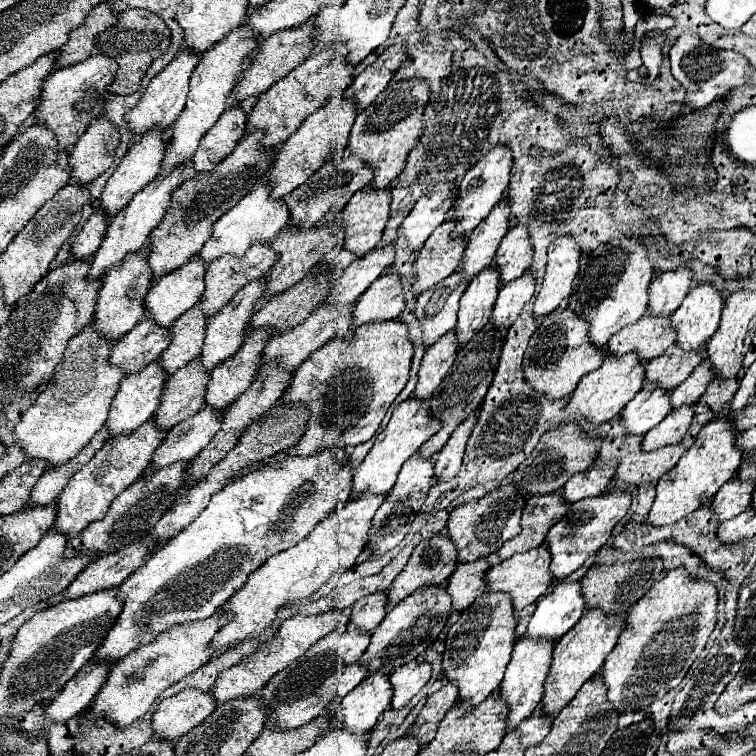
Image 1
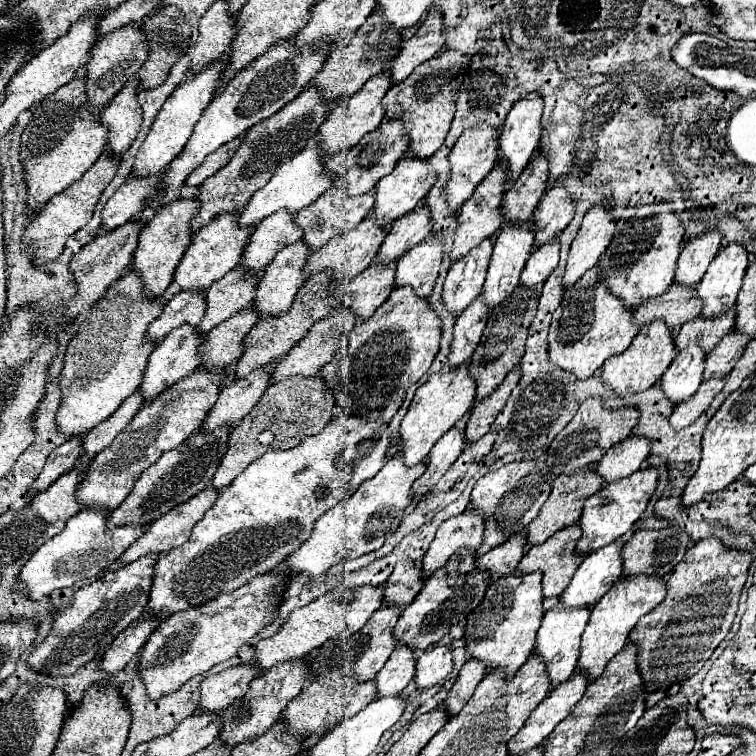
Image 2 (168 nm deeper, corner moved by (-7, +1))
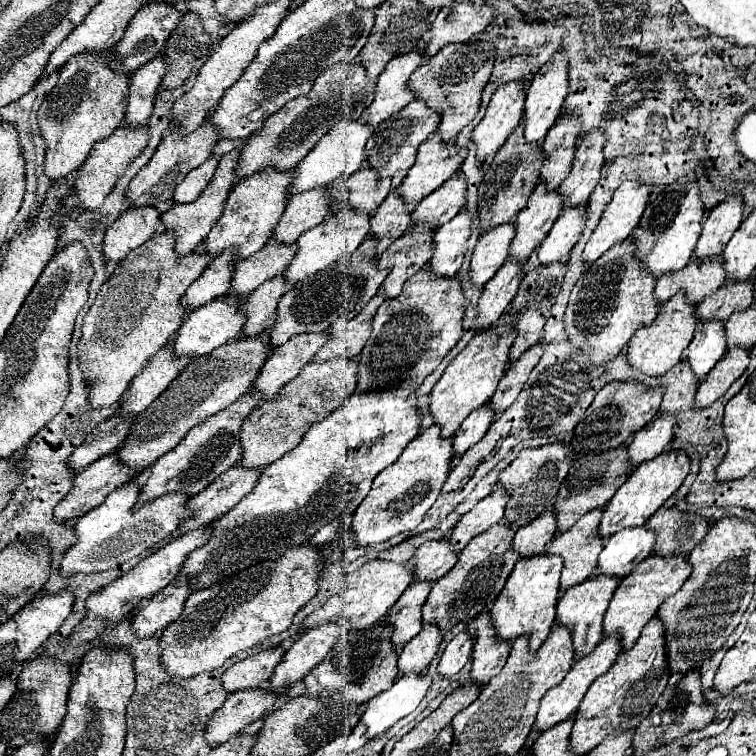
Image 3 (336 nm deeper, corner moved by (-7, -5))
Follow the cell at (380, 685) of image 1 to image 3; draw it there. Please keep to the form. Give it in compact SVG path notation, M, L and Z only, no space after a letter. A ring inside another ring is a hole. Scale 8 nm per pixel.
M424 625L422 631L414 639L410 639L398 655L400 675L424 671L438 653L440 643L442 643L440 629L436 629L436 625Z

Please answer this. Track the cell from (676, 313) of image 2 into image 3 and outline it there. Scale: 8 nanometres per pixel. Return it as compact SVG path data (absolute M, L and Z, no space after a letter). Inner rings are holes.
M720 255L712 261L696 261L692 257L680 273L668 273L656 283L656 299L660 303L674 297L680 289L692 303L700 303L704 297L712 295L724 283L724 265L720 265Z

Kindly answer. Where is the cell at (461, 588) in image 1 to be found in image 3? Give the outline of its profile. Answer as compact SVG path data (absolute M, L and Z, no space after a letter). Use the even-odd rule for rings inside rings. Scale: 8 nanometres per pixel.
M548 507L540 517L532 519L528 525L520 527L512 549L520 555L538 555L546 551L546 545L556 535L556 509Z

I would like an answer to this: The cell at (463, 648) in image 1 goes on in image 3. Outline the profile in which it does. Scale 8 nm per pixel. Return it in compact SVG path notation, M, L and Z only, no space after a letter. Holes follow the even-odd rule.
M542 553L542 555L518 559L512 575L508 577L502 593L498 595L492 607L492 617L494 617L498 639L514 641L526 635L530 637L530 649L538 649L542 645L542 641L548 637L556 619L560 569L562 569L562 561L556 555Z

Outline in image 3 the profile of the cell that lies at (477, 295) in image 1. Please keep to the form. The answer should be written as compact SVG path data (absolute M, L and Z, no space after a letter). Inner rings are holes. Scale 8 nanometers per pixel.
M542 181L532 191L526 207L516 217L516 237L510 245L510 257L528 259L528 255L532 255L548 235L560 211L560 195L556 191L548 191L546 181Z

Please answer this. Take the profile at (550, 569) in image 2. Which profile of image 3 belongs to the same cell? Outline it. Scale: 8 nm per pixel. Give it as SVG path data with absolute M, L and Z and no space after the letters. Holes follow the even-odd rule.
M594 509L586 513L574 527L554 537L546 549L548 555L560 555L564 559L560 577L562 589L570 589L594 573L600 549L604 549L604 539L598 535L602 511L604 509Z

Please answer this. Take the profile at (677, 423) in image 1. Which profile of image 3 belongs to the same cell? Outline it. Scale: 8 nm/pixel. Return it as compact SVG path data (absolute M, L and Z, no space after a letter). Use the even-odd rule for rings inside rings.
M740 347L726 349L724 357L714 365L714 369L706 375L706 379L698 387L696 405L708 407L718 397L722 397L728 391L728 387L746 371L748 363L750 363L750 349Z

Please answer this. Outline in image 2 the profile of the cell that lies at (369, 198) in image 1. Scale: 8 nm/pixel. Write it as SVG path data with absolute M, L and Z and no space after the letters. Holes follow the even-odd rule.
M406 153L400 163L396 163L394 171L388 173L384 179L380 179L380 183L376 183L374 187L374 219L378 225L382 227L390 227L396 219L400 219L402 215L414 211L418 207L418 203L424 199L424 195L428 193L428 189L432 187L432 183L436 181L436 173L432 173L424 161L418 161L418 159L412 159L410 153Z

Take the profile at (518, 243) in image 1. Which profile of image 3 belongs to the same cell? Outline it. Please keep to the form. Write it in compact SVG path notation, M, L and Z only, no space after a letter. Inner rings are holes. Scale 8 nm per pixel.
M592 129L578 145L576 161L572 171L560 185L560 195L564 199L564 207L576 207L590 199L590 193L600 181L600 171L604 167L604 145L606 133L602 129Z

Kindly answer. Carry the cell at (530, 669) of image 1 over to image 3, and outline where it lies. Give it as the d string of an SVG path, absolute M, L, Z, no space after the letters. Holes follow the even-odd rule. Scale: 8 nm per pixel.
M600 573L600 577L590 575L584 583L568 589L562 599L558 601L556 607L556 623L558 625L568 625L572 629L572 641L574 641L574 651L576 657L584 657L586 653L590 653L600 641L602 641L602 619L604 613L608 609L608 603L616 591L616 587L620 585L622 579L618 577L604 577L604 573Z

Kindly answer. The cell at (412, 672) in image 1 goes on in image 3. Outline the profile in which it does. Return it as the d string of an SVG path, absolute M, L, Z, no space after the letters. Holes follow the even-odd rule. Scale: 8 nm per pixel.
M466 631L458 633L444 649L442 659L438 663L438 673L452 677L456 675L468 661L472 655L472 647L474 647L474 637Z

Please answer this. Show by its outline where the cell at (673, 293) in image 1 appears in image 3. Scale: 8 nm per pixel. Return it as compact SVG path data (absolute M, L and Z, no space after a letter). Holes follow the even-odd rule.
M730 195L720 205L716 205L704 223L704 231L694 249L694 257L706 259L720 253L720 249L724 249L724 245L728 243L728 237L732 237L732 233L740 227L742 217L744 217L742 195Z

